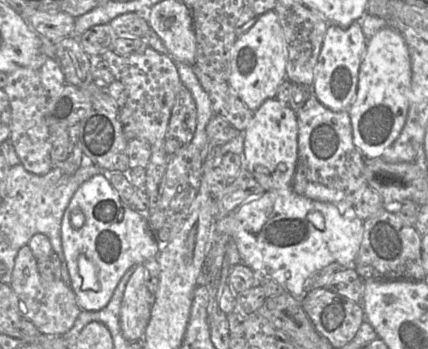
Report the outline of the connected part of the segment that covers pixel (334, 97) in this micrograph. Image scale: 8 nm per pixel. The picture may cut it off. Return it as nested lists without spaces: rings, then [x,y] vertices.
[[[356,21],[346,28],[329,23],[312,83],[313,94],[328,109],[336,112],[348,111],[352,105],[357,94],[359,69],[367,42],[368,40]]]

